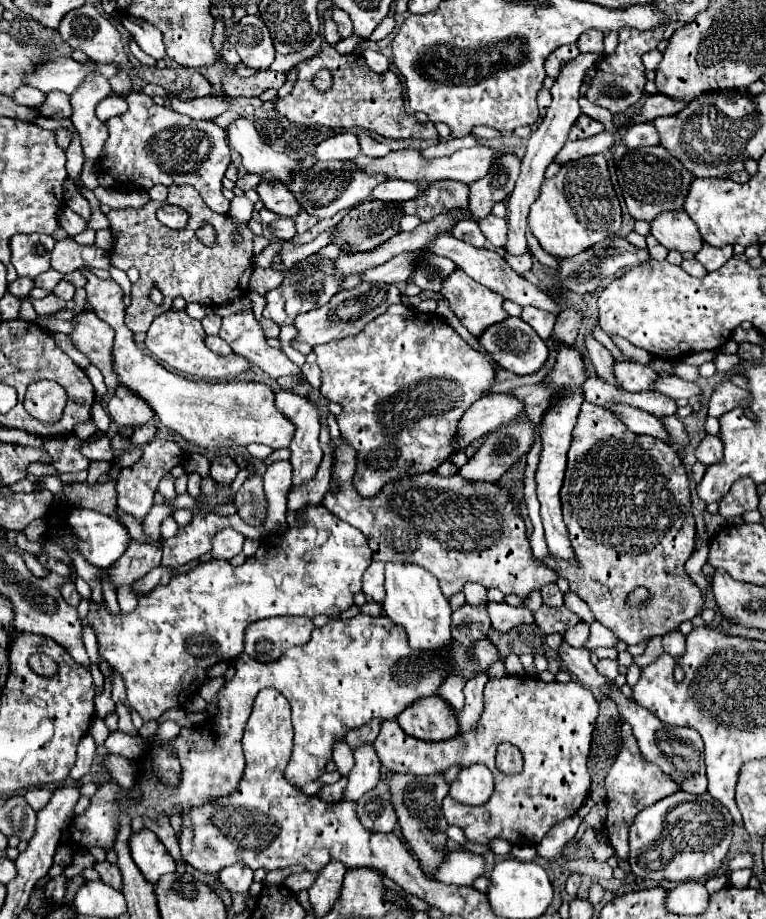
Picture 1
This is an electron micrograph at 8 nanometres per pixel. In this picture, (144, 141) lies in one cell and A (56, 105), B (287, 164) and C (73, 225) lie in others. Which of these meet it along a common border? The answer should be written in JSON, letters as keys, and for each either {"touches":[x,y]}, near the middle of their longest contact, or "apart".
{"A":"apart","B":{"touches":[226,140]},"C":"apart"}

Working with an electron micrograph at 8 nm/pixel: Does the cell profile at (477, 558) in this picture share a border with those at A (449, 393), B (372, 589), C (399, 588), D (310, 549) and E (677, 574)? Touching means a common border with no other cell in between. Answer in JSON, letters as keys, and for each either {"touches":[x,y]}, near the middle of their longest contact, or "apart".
{"A":{"touches":[385,485]},"B":{"touches":[379,561]},"C":{"touches":[425,570]},"D":{"touches":[351,526]},"E":{"touches":[547,566]}}

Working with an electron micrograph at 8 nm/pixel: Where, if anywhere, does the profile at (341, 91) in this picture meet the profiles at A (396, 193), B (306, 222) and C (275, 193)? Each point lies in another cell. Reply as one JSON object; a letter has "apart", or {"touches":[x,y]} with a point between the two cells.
{"A":"apart","B":"apart","C":"apart"}

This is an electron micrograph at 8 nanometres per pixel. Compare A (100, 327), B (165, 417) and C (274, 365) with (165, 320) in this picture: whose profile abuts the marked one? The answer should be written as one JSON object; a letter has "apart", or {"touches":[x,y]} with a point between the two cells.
{"A":"apart","B":{"touches":[179,373]},"C":{"touches":[242,356]}}

